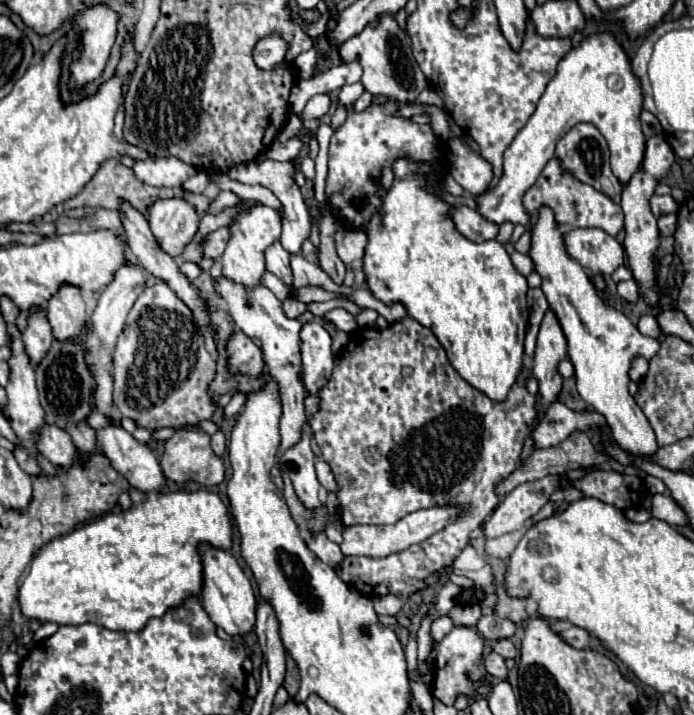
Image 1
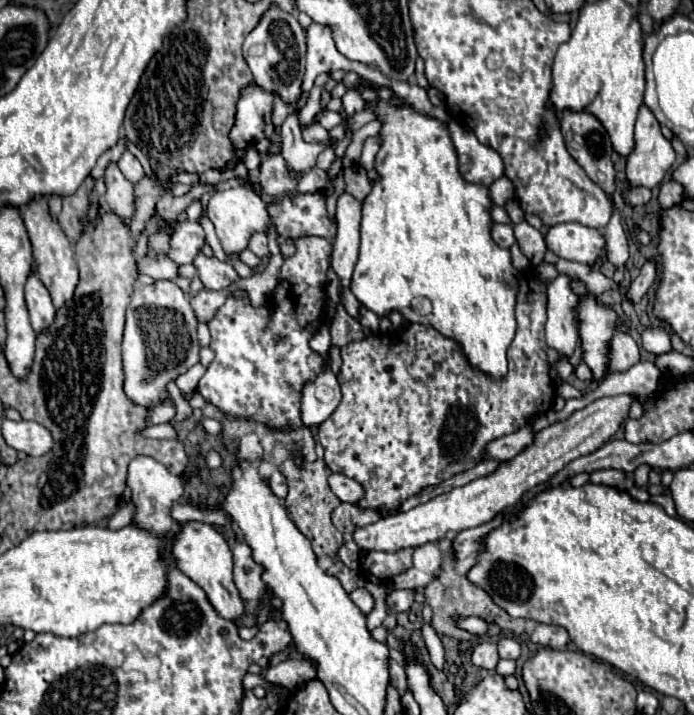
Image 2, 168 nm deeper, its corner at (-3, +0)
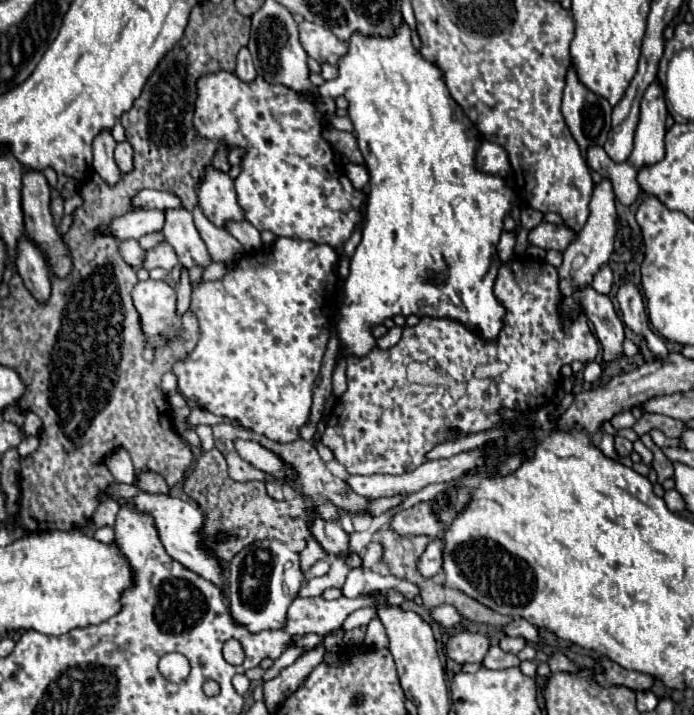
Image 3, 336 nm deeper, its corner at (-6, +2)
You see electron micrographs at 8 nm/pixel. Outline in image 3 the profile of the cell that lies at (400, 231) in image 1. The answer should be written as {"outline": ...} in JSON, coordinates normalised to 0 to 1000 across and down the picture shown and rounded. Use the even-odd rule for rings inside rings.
{"outline":[[[585,34],[571,45],[568,53],[527,53],[522,48],[510,48],[507,56],[501,59],[501,76],[496,81],[490,81],[490,87],[487,87],[487,101],[490,101],[487,109],[470,115],[458,126],[461,126],[461,134],[478,134],[478,137],[496,134],[504,143],[501,159],[510,171],[516,204],[519,204],[519,213],[527,224],[527,235],[533,241],[530,297],[527,297],[522,338],[516,341],[516,347],[513,347],[513,352],[504,364],[504,386],[499,389],[499,397],[496,397],[496,417],[493,417],[493,428],[490,428],[490,450],[484,456],[487,473],[496,484],[496,495],[524,498],[530,490],[536,490],[542,478],[539,478],[539,470],[533,467],[533,459],[539,453],[553,450],[556,445],[571,442],[571,439],[605,439],[605,442],[614,439],[620,445],[648,445],[648,448],[657,448],[657,450],[669,453],[671,459],[683,462],[700,478],[715,476],[715,470],[720,470],[720,459],[726,456],[726,442],[729,442],[729,431],[720,425],[720,420],[715,420],[715,411],[712,411],[712,394],[715,394],[718,378],[726,372],[726,366],[715,358],[715,341],[718,341],[720,327],[723,327],[723,308],[741,285],[741,271],[738,271],[738,266],[732,266],[726,260],[723,249],[695,243],[692,238],[686,238],[683,215],[686,215],[686,207],[692,204],[689,182],[674,168],[674,162],[666,157],[666,151],[648,137],[648,129],[640,120],[637,101],[631,98],[631,92],[614,87],[597,70],[597,64],[591,59],[591,39]],[[608,417],[614,417],[617,428],[611,434],[602,434],[602,420],[608,420]]]}

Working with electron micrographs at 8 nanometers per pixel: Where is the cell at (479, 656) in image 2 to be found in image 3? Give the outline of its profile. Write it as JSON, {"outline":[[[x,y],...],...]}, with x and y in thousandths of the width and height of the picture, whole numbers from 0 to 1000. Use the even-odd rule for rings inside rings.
{"outline":[[[660,884],[654,887],[646,901],[643,912],[651,923],[671,929],[671,926],[695,926],[700,912],[706,906],[706,895],[697,887],[680,887],[680,884]]]}

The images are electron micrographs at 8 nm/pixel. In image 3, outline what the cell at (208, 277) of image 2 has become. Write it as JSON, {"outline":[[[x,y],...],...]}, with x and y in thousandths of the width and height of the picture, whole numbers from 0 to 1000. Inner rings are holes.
{"outline":[[[265,291],[239,294],[239,313],[236,313],[233,324],[239,330],[239,338],[248,341],[259,366],[268,375],[280,375],[280,372],[300,375],[305,369],[300,347],[280,316],[277,297],[271,297]]]}

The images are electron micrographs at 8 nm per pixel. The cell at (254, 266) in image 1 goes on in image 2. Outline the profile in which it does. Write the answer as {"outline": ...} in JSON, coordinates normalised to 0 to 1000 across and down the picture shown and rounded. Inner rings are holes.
{"outline":[[[341,260],[330,266],[313,266],[298,285],[298,302],[310,316],[310,324],[318,336],[318,344],[324,352],[339,352],[344,355],[347,350],[356,347],[359,327],[376,322],[382,324],[388,319],[388,299],[385,299],[385,285],[356,260]]]}

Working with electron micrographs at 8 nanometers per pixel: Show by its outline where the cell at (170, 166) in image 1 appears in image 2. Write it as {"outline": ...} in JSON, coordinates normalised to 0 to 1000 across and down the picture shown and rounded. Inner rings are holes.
{"outline":[[[186,210],[177,213],[177,218],[171,221],[169,232],[171,232],[171,238],[177,241],[177,246],[180,246],[186,255],[197,255],[197,252],[203,252],[203,249],[209,246],[206,232],[200,229],[200,224],[197,224]]]}

